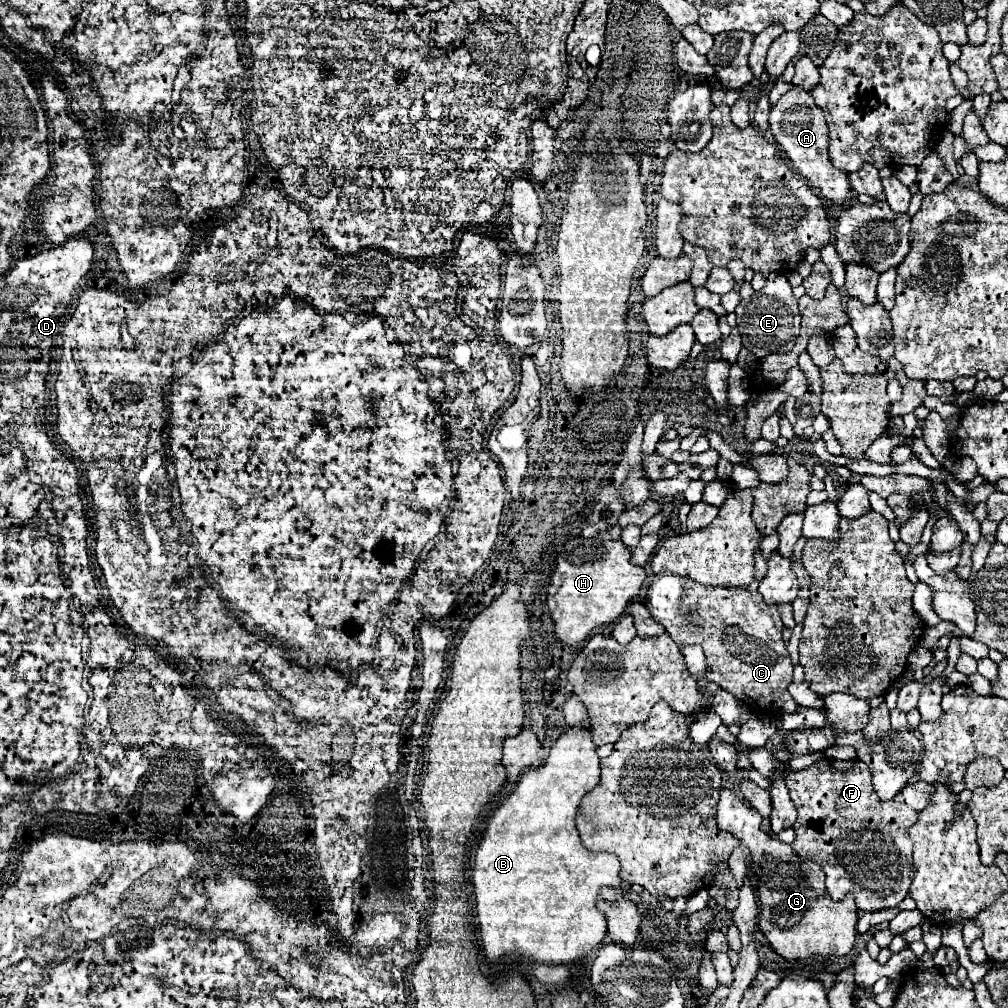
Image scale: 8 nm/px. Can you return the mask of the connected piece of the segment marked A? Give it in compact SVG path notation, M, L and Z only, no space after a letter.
M790 88L770 110L770 132L774 134L780 148L792 160L792 166L812 184L816 194L828 202L844 204L852 198L852 184L848 180L848 172L838 170L828 156L828 126L820 108L816 108L808 90Z

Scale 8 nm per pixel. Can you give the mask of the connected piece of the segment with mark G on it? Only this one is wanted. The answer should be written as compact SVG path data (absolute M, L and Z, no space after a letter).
M720 790L716 822L720 830L734 834L750 850L760 904L758 924L764 926L768 942L780 956L786 960L804 960L816 954L846 956L852 950L858 934L856 902L852 896L832 900L826 890L826 876L816 862L804 860L790 844L766 834L760 828L760 814L732 790Z

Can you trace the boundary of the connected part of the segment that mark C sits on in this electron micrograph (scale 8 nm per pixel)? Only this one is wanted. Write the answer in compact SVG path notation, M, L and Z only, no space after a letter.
M658 572L648 588L646 608L680 648L684 644L700 644L706 654L708 680L718 682L720 688L734 694L754 714L776 720L784 712L794 714L798 710L788 692L794 666L782 642L784 624L776 606L764 604L760 592L702 586L670 572Z

